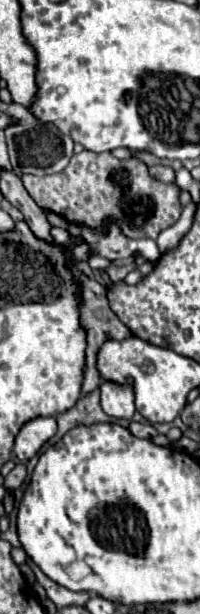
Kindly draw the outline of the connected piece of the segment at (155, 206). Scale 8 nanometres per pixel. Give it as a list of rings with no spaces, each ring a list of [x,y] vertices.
[[[84,150],[74,154],[62,172],[52,176],[22,176],[22,182],[40,208],[64,216],[70,224],[84,224],[102,234],[116,222],[128,238],[156,240],[158,234],[176,224],[182,214],[182,204],[178,202],[180,188],[176,184],[152,180],[146,164],[136,158],[118,160],[110,152]]]

